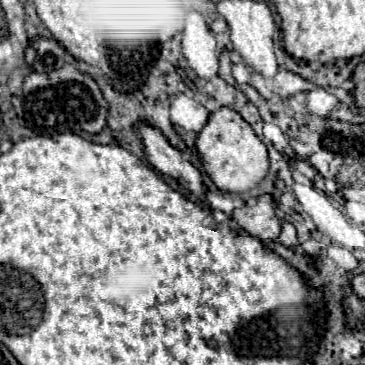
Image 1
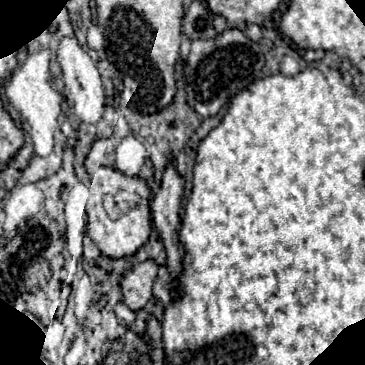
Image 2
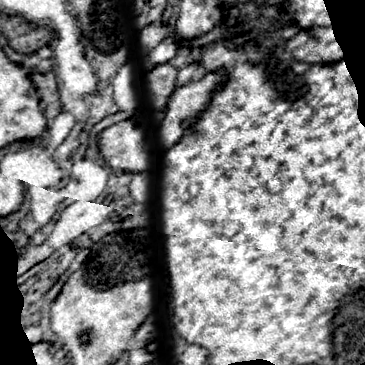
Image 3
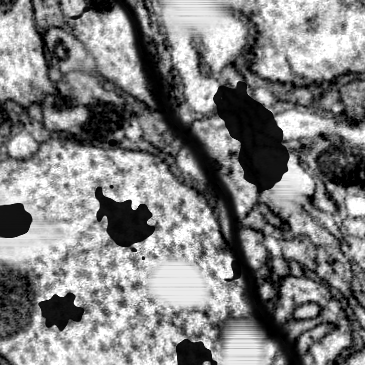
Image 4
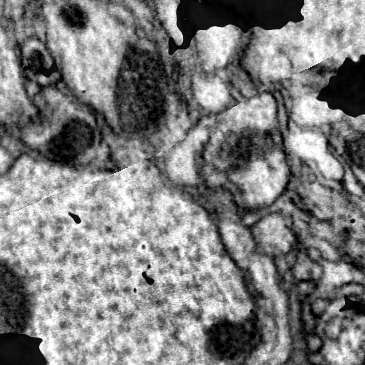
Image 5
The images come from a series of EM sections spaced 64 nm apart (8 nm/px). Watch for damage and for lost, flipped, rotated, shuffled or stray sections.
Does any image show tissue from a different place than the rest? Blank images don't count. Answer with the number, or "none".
none

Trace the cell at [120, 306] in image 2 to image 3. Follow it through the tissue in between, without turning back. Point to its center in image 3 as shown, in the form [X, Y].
[164, 51]

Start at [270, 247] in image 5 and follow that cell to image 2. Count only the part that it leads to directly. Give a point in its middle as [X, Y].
[136, 285]

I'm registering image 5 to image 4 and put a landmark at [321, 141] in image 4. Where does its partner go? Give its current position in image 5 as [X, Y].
[348, 126]

